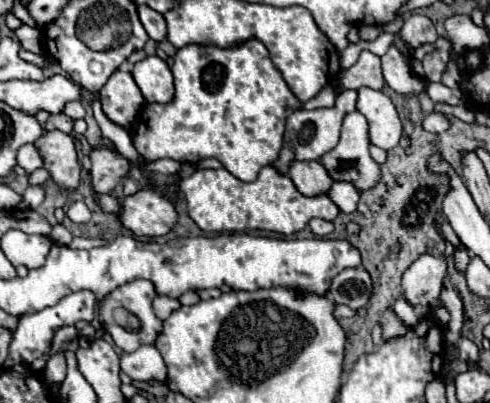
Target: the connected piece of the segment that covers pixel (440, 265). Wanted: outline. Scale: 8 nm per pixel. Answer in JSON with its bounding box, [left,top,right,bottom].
[402,254,448,306]

